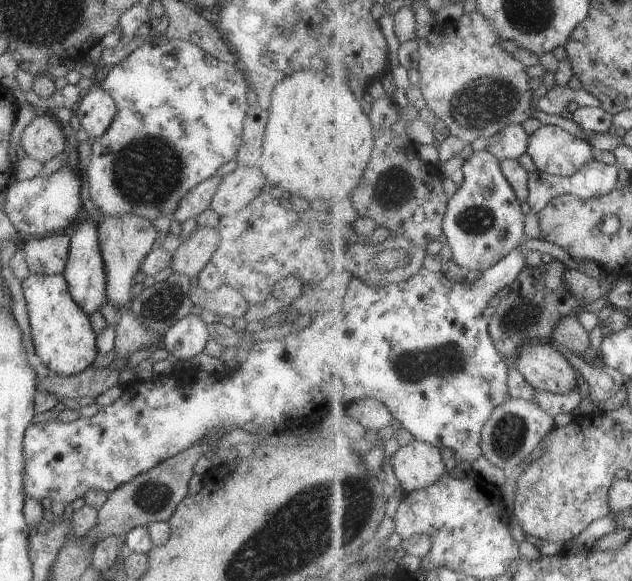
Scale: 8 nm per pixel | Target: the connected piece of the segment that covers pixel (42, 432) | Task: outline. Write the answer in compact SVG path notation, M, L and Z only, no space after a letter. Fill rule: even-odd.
M516 247L510 255L507 255L499 264L483 272L473 283L466 283L466 281L453 282L446 279L444 273L433 272L424 267L416 275L412 275L410 279L388 284L388 287L370 287L360 277L354 277L350 281L350 285L348 285L348 295L346 295L346 305L344 307L340 307L338 303L330 303L332 301L330 295L334 295L334 291L329 287L317 302L312 312L312 319L306 327L291 332L284 337L253 342L249 352L241 361L238 371L229 371L222 374L217 371L208 373L206 371L199 371L194 366L192 373L187 375L187 377L174 377L171 374L152 374L151 379L148 379L148 381L134 379L127 386L122 387L122 393L114 402L109 405L99 406L97 413L90 418L79 417L69 422L48 420L46 422L30 423L22 435L22 457L24 457L22 489L24 489L24 498L32 498L37 503L41 503L43 499L49 499L50 503L53 501L68 504L72 503L74 499L78 499L78 497L82 499L90 489L105 491L108 494L115 487L120 487L123 483L130 481L131 477L136 477L139 473L152 469L159 462L176 455L176 453L180 453L180 451L184 451L184 449L188 449L188 447L198 443L198 441L202 441L204 437L216 437L218 433L224 433L226 429L241 428L247 421L255 421L256 425L262 425L262 427L274 426L278 432L294 428L294 426L297 428L299 425L305 426L308 429L308 425L314 423L314 425L310 425L310 427L314 427L314 429L309 429L311 432L312 430L320 429L333 420L344 420L346 408L351 403L368 397L380 399L392 411L394 417L401 422L402 426L414 435L415 439L432 443L436 447L449 447L454 452L454 458L457 462L467 461L471 464L484 453L484 425L491 419L492 413L500 405L504 405L504 401L508 401L508 397L510 397L510 391L508 391L508 365L504 361L504 355L500 353L496 345L494 345L492 337L490 337L490 321L486 321L480 315L480 312L488 307L488 301L496 296L501 289L504 289L506 285L511 286L525 267L526 253L520 247ZM324 413L332 413L330 417L326 417L328 421L322 417Z

